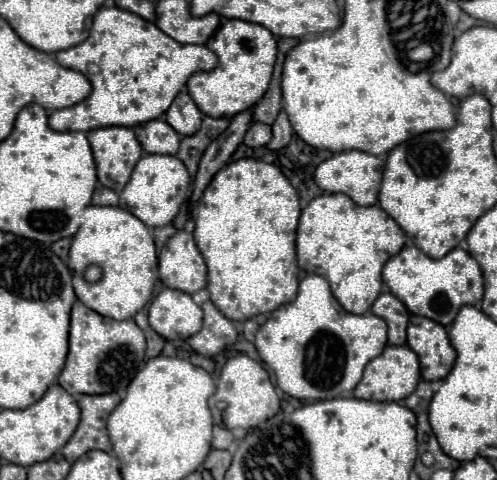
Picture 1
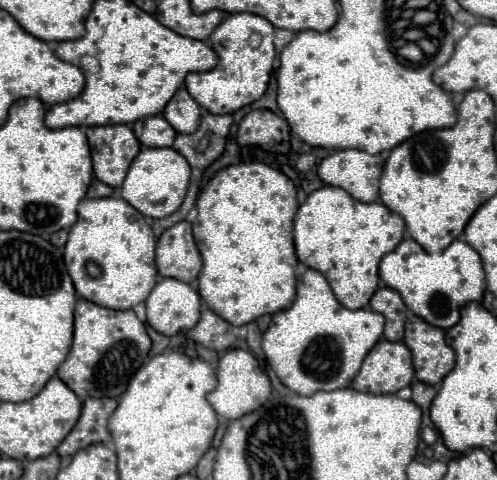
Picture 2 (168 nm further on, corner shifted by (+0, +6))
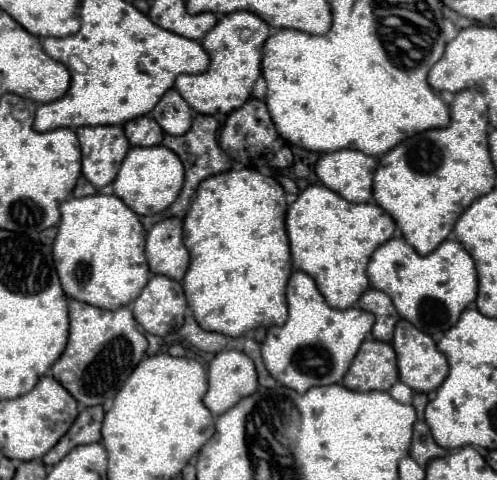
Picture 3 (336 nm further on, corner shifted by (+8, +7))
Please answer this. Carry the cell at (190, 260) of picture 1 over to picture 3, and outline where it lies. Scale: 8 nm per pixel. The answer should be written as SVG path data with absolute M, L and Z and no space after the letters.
M168 217L156 223L146 239L148 267L156 275L182 281L190 265L190 255L182 243L182 219Z

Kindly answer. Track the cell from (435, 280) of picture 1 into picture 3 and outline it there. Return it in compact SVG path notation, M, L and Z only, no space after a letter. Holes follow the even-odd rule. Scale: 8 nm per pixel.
M390 239L374 251L366 273L374 289L390 295L394 307L406 321L434 339L440 339L477 297L476 265L468 251L454 239L446 239L434 249L434 253L424 256L416 255L412 245L408 245L404 239ZM420 293L428 293L430 301L426 301L426 297Z

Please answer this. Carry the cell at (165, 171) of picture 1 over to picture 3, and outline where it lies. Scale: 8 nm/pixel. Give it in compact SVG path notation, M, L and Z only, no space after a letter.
M156 145L156 147L132 147L128 151L128 157L124 157L118 177L114 179L112 185L116 197L120 197L134 213L152 215L164 211L176 201L182 183L184 183L182 161L170 149L164 149L164 145Z

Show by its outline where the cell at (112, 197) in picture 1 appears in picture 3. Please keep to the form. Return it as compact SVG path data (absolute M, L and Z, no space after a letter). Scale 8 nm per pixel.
M80 177L76 187L74 187L74 195L76 197L86 197L86 195L94 195L94 193L96 193L96 187L86 177Z

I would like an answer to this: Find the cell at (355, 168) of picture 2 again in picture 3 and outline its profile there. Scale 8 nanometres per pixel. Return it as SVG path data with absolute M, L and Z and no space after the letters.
M356 149L326 153L316 163L318 179L350 203L368 203L372 199L372 177L376 159Z

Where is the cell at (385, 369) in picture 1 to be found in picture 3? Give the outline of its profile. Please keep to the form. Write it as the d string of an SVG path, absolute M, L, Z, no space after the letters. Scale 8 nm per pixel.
M370 339L362 343L342 385L352 391L388 391L396 381L398 365L392 345Z

